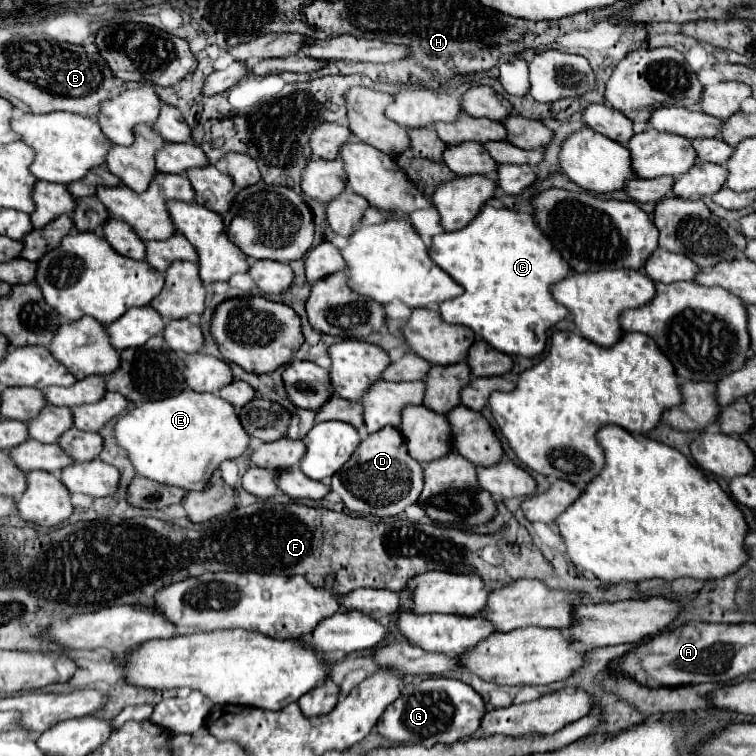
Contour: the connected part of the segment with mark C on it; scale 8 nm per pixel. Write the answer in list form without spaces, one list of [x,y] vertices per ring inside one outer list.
[[[484,205],[464,229],[436,235],[428,255],[464,287],[462,295],[438,305],[440,317],[446,323],[470,327],[476,337],[506,355],[540,355],[546,345],[546,331],[568,313],[552,299],[550,285],[564,279],[570,267],[560,253],[552,251],[530,213]]]

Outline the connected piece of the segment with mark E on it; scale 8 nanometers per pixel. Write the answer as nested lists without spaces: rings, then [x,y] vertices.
[[[192,389],[130,409],[116,421],[114,439],[116,445],[128,453],[140,477],[184,491],[202,491],[214,469],[218,469],[222,461],[242,455],[250,441],[236,409],[228,401],[216,393],[196,393]]]

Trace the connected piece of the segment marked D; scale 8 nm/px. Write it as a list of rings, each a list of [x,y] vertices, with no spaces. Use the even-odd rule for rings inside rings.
[[[384,427],[368,435],[346,465],[332,477],[332,491],[342,497],[350,511],[378,517],[394,517],[416,503],[422,485],[422,467],[408,455],[404,439],[396,427]]]

